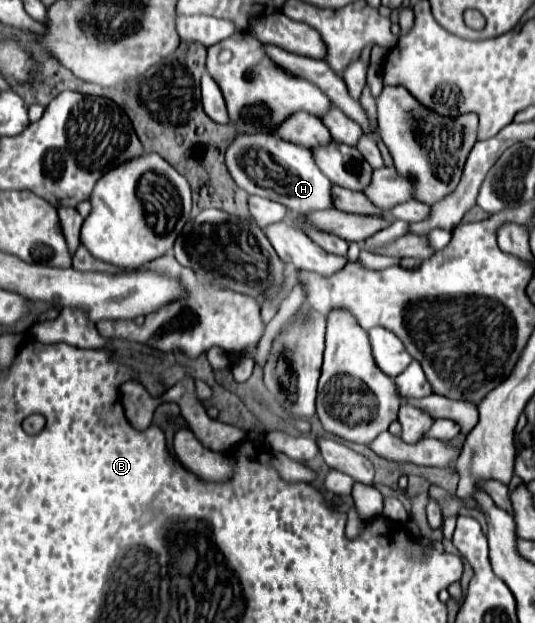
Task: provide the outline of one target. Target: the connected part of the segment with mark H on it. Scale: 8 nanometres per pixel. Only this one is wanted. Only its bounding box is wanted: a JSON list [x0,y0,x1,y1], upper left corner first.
[226,133,332,213]

